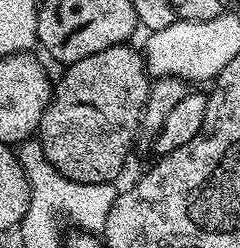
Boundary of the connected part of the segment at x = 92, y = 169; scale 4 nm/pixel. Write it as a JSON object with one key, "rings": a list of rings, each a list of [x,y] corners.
{"rings":[[[127,44],[89,54],[81,62],[66,65],[64,74],[53,88],[51,105],[45,110],[37,129],[37,139],[49,162],[65,178],[86,184],[109,184],[118,181],[119,171],[131,152],[135,131],[140,131],[143,107],[149,98],[151,80],[144,57]]]}

